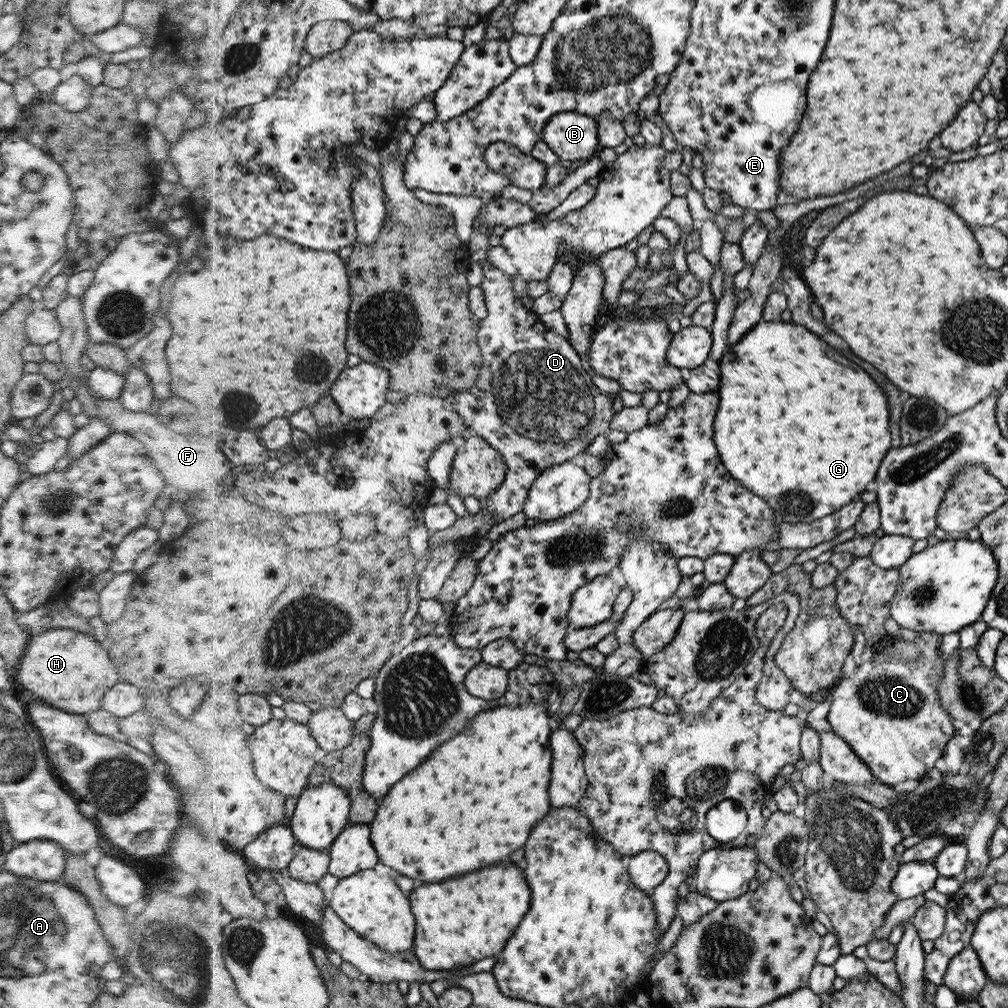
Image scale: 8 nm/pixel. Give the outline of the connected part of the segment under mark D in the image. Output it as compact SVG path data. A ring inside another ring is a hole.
M488 259L481 262L484 278L479 285L484 290L484 300L488 315L480 321L479 343L483 350L483 368L478 381L471 390L456 391L449 403L455 406L456 413L463 419L466 428L473 430L502 454L507 463L507 476L489 497L488 516L506 520L518 512L527 503L527 494L538 480L543 470L570 461L572 456L580 454L596 436L608 430L614 416L612 402L606 393L602 394L590 380L590 374L584 370L579 353L572 348L563 335L556 334L544 326L539 315L529 311L519 303L512 289L511 276Z

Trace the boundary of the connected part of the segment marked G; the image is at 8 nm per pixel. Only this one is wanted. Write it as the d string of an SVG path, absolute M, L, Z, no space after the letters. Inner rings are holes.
M780 319L774 321L760 321L749 330L736 346L727 348L720 359L718 374L720 378L720 408L714 419L714 444L718 449L720 460L724 468L742 486L758 494L775 511L775 515L790 523L809 523L843 509L845 505L858 498L866 488L868 482L875 480L882 460L887 452L894 448L892 432L888 432L888 402L882 392L882 388L860 368L860 366L844 366L828 356L830 348L824 340L814 336L810 330L806 330L800 323L788 324L788 321Z

